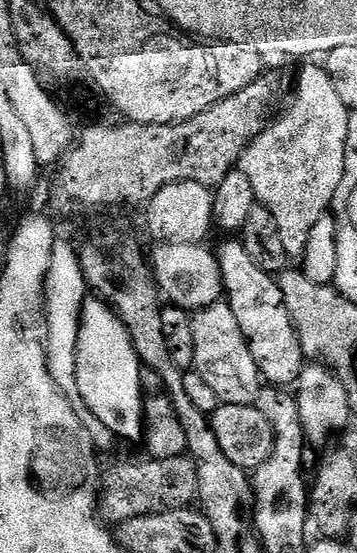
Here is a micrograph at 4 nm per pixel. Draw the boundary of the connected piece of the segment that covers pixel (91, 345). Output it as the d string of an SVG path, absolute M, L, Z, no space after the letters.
M101 298L87 299L82 306L82 321L78 323L78 345L74 363L74 382L77 399L83 400L108 426L119 441L138 440L144 436L144 391L142 392L143 365L132 346L132 338L118 319L118 313Z

